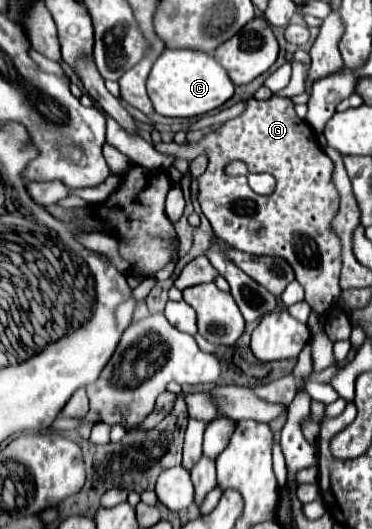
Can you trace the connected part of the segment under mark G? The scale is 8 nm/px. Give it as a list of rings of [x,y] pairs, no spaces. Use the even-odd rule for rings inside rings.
[[[273,95],[267,101],[249,99],[241,117],[223,123],[221,129],[203,137],[199,145],[159,143],[155,149],[189,161],[207,149],[209,167],[199,177],[199,203],[215,235],[227,245],[253,255],[283,257],[303,285],[305,301],[311,309],[321,315],[331,311],[341,297],[341,247],[339,237],[331,231],[331,219],[339,209],[339,191],[331,183],[335,165],[317,145],[311,127],[297,117],[289,97]],[[235,159],[245,161],[249,173],[275,175],[275,193],[267,197],[257,195],[247,187],[245,175],[225,175],[225,165]]]

